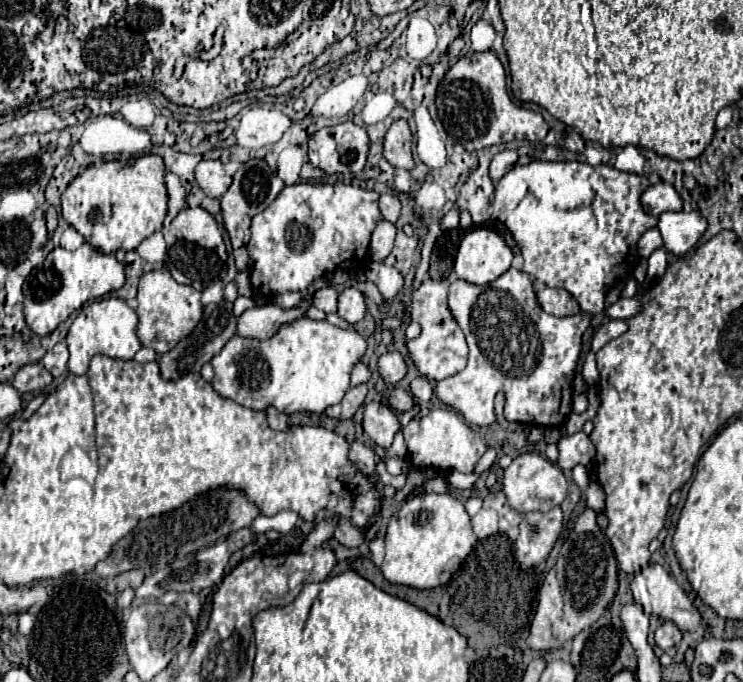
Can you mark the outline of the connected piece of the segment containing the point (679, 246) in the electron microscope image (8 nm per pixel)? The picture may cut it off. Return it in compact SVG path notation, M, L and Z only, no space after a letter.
M664 212L658 222L658 230L664 240L664 248L674 256L682 256L694 250L702 234L706 232L708 222L698 212Z

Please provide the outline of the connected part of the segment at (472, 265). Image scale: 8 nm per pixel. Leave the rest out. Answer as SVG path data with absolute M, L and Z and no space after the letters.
M474 228L460 242L454 272L470 284L490 284L512 264L510 246L488 228Z

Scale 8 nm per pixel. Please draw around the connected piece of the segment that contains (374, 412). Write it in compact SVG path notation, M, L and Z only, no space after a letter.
M382 402L366 404L362 426L364 426L366 436L382 448L390 448L394 434L402 428L396 412Z

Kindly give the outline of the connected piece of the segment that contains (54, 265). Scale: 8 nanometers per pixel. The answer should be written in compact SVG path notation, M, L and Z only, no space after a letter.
M88 242L78 250L54 248L46 260L36 266L24 282L24 316L28 328L38 336L48 336L54 332L72 312L88 300L96 300L112 290L122 288L124 266L112 254L96 252Z

